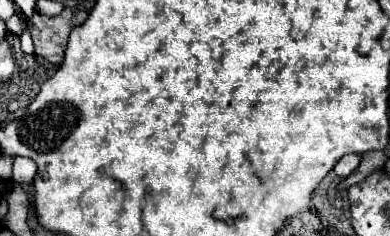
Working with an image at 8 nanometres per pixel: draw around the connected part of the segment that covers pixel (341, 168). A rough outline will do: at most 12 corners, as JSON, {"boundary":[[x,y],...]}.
{"boundary":[[346,156],[334,166],[338,176],[346,178],[358,168],[362,156]]}

